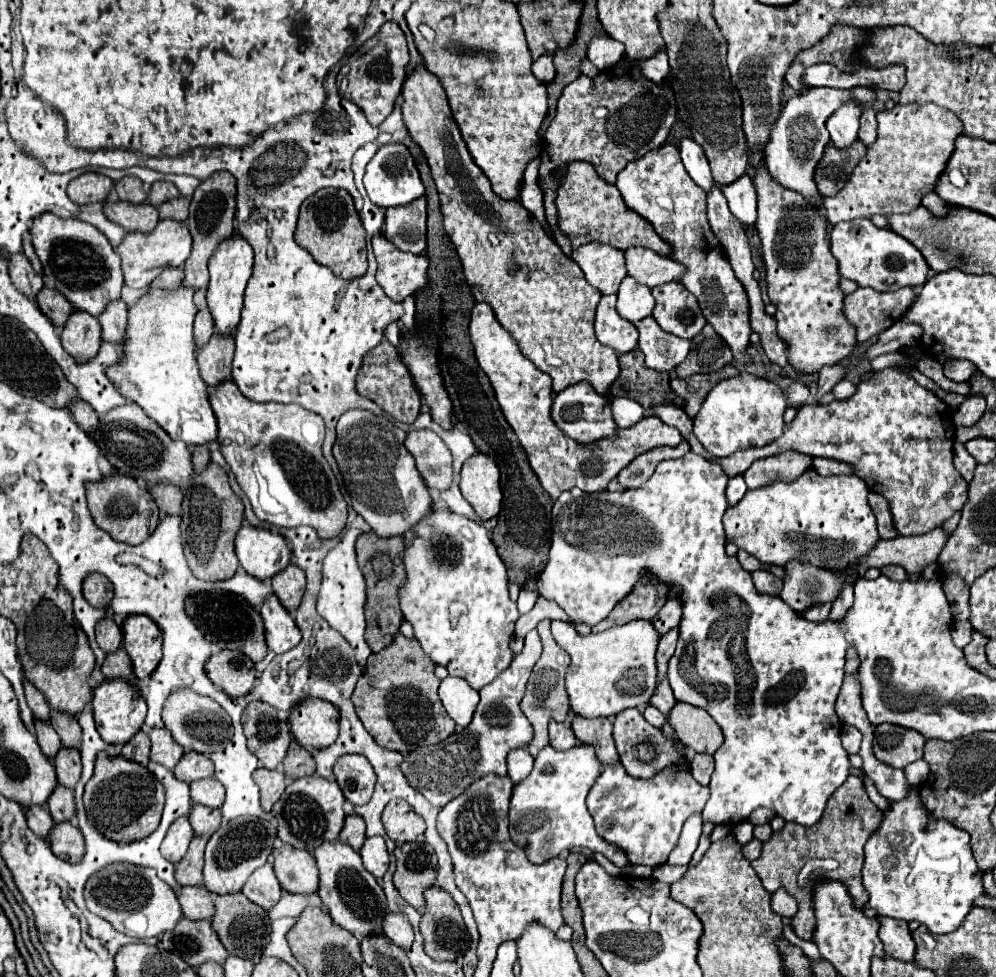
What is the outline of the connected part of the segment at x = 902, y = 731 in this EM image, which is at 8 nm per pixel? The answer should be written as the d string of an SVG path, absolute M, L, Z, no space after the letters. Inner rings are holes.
M879 724L875 726L873 754L877 760L893 768L905 768L907 764L923 758L925 742L925 736L909 728L901 728L897 724Z

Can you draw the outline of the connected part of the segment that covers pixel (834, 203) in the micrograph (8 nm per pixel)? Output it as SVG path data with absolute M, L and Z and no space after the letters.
M897 104L891 110L877 112L877 122L879 122L877 140L867 148L867 156L857 164L845 188L837 196L823 200L831 224L855 220L855 218L869 218L871 214L887 216L887 214L905 214L915 210L921 204L921 198L933 190L933 182L943 172L947 158L953 152L953 142L961 134L961 120L953 112L947 112L937 104L925 104L925 106Z

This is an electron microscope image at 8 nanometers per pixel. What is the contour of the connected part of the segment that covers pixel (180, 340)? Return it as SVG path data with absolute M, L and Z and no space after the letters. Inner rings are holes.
M179 286L177 290L147 290L135 306L129 306L129 326L125 338L125 358L107 370L107 376L115 382L119 392L131 402L139 404L147 416L151 416L173 440L183 440L187 446L209 444L217 440L217 420L209 404L207 384L201 380L195 362L195 342L193 342L193 304L195 290Z

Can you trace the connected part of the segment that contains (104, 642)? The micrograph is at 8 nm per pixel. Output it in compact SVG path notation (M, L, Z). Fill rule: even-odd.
M103 618L97 624L97 644L105 654L113 654L121 648L123 642L123 634L121 628L111 620L111 618Z

